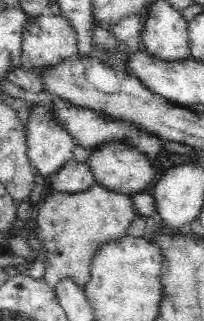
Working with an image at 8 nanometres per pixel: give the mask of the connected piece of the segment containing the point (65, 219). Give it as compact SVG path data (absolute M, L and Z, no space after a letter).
M94 184L90 190L81 194L52 194L42 204L36 219L37 235L40 236L46 251L42 279L54 292L58 282L64 278L69 278L82 291L86 290L95 251L103 243L118 242L124 238L138 214L129 197Z

